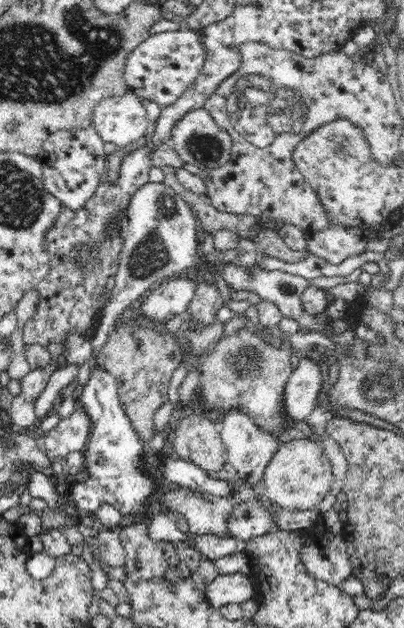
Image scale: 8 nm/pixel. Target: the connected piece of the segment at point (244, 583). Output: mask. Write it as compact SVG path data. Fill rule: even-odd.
M244 573L219 574L208 582L204 595L207 604L216 610L228 603L242 604L257 597L255 585Z

